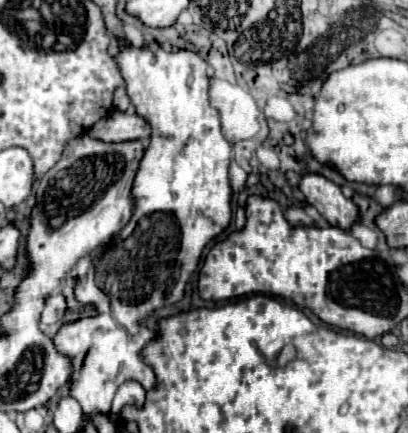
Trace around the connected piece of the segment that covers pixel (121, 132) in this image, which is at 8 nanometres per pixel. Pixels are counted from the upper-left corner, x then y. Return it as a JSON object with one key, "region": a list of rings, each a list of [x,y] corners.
{"region":[[[112,112],[102,118],[94,128],[90,128],[90,136],[102,142],[126,142],[126,140],[148,140],[150,138],[150,124],[138,114],[126,112]]]}

